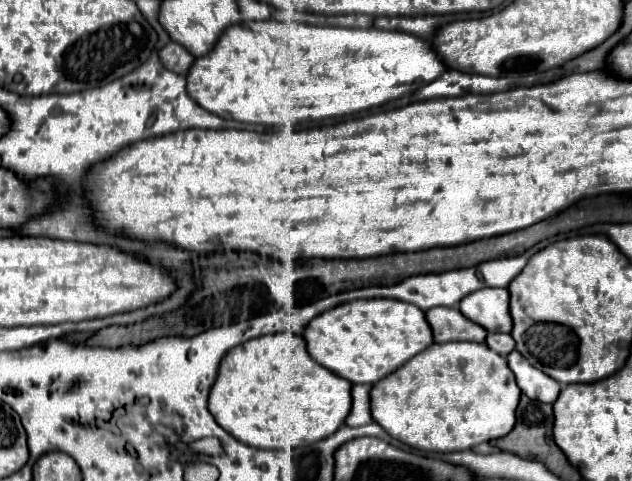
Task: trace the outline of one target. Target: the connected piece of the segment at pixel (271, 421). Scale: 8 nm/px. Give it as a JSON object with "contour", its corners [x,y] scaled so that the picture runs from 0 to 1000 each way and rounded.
{"contour":[[[459,688],[415,696],[364,726],[351,742],[342,792],[329,821],[329,854],[351,884],[351,892],[358,892],[367,909],[396,929],[465,933],[494,925],[503,913],[525,904],[544,879],[547,854],[554,854],[554,805],[554,792],[528,780],[522,767],[491,746],[478,701]]]}

